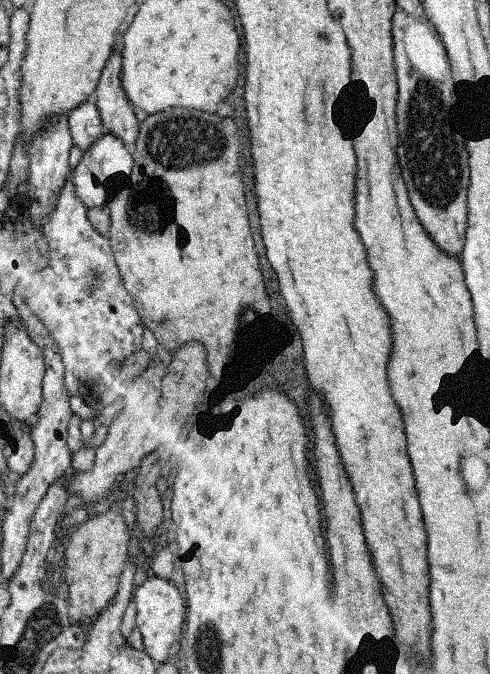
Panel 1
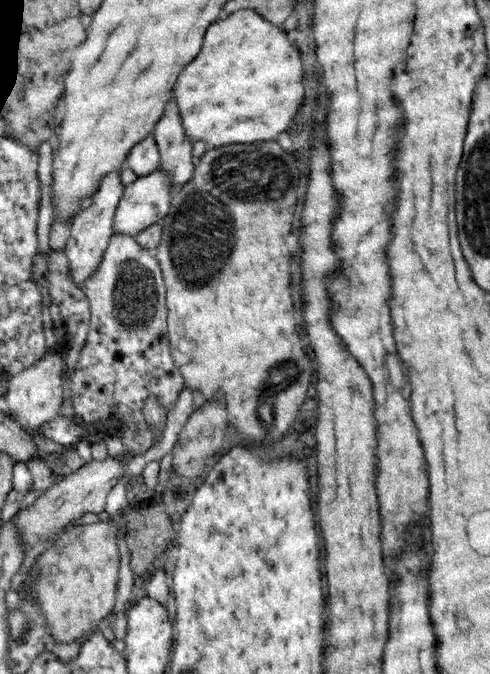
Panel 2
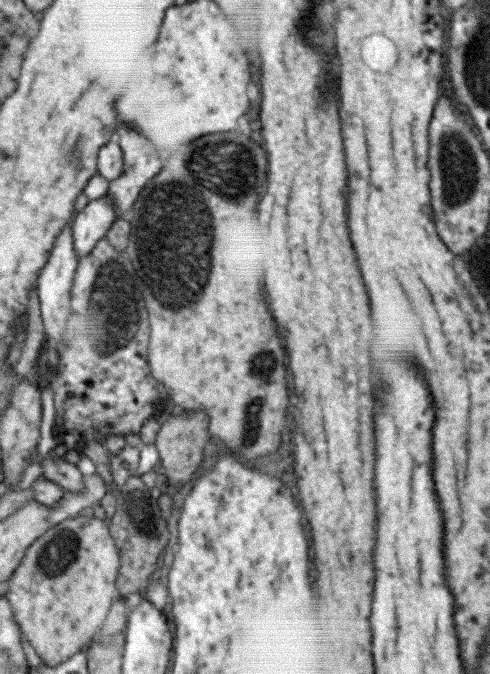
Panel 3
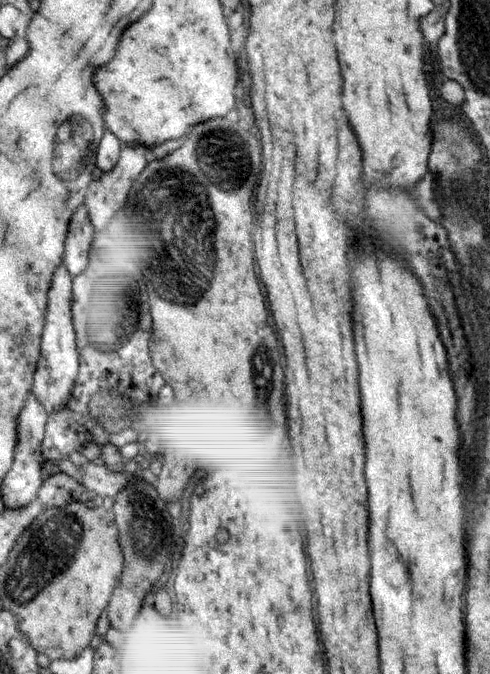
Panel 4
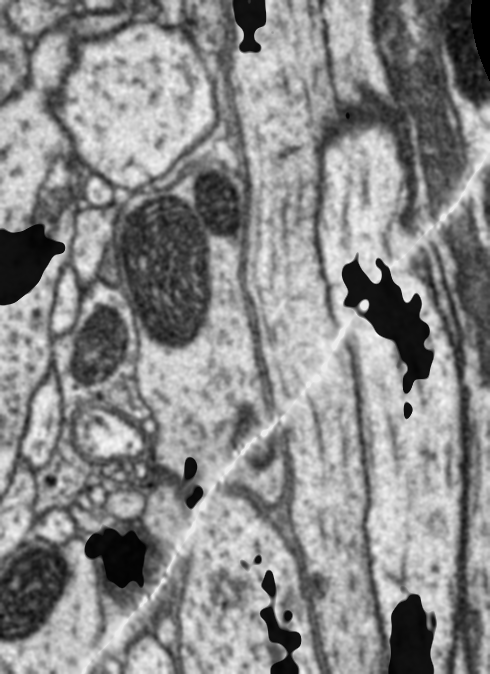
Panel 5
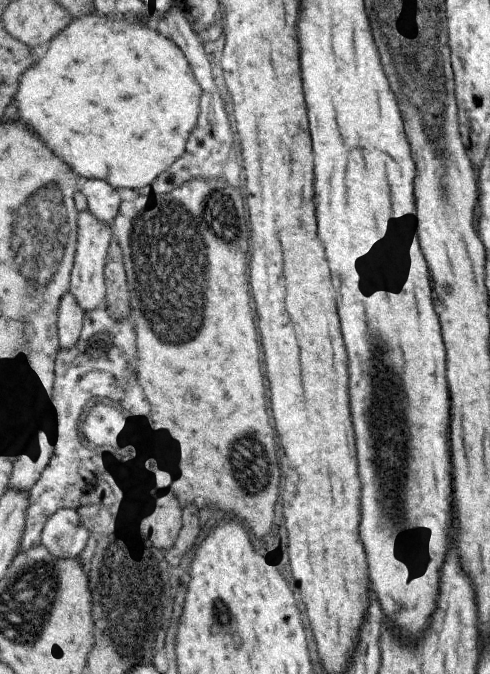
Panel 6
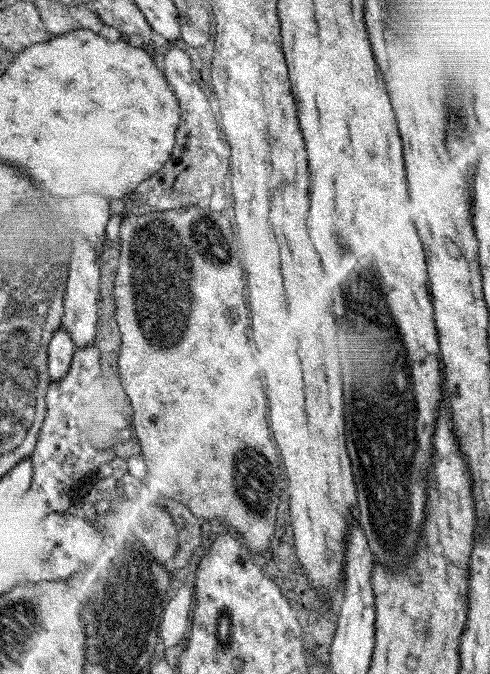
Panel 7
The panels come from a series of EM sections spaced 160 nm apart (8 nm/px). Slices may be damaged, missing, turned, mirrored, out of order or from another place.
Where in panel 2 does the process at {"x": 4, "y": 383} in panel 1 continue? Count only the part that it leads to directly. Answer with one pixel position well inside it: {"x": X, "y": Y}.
{"x": 34, "y": 398}

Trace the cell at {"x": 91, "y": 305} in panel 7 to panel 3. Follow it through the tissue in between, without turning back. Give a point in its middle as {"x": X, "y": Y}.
{"x": 140, "y": 162}

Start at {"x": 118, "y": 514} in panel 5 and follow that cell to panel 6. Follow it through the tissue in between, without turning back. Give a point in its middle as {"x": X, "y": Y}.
{"x": 185, "y": 252}

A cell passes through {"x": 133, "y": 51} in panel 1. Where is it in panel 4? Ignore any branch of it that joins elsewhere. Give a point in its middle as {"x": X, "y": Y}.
{"x": 176, "y": 69}

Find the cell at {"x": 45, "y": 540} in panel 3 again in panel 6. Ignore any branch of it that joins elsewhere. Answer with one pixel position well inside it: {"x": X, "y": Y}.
{"x": 43, "y": 613}

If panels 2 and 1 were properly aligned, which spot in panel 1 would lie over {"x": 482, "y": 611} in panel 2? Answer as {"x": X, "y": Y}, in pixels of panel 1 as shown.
{"x": 477, "y": 555}

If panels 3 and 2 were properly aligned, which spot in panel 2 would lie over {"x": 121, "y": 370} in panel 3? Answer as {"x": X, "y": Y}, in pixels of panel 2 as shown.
{"x": 138, "y": 378}

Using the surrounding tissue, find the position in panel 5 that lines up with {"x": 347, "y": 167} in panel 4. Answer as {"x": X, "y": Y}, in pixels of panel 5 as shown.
{"x": 340, "y": 193}

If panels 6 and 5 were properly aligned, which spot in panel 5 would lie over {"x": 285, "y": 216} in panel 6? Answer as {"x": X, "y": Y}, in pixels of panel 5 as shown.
{"x": 280, "y": 223}

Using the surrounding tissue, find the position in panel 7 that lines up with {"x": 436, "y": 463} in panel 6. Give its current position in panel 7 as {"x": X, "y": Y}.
{"x": 441, "y": 458}

